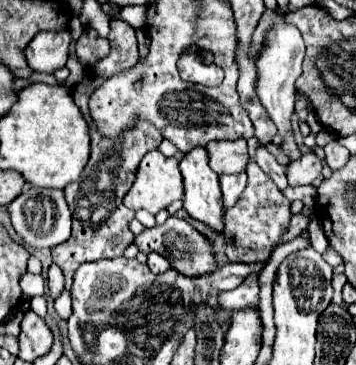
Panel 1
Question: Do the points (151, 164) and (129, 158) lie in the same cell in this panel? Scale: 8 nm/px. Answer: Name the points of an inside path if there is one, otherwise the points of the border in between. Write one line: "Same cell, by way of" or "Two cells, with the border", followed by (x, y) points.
Two cells, with the border (135, 212), (124, 205), (124, 197), (134, 184), (140, 161), (149, 152), (158, 149)

